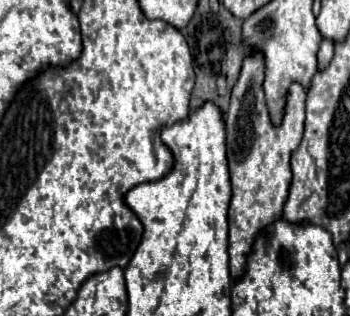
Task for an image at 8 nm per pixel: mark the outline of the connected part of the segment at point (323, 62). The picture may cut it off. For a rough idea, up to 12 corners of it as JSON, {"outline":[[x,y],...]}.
{"outline":[[322,40],[318,50],[318,68],[328,66],[334,44]]}

